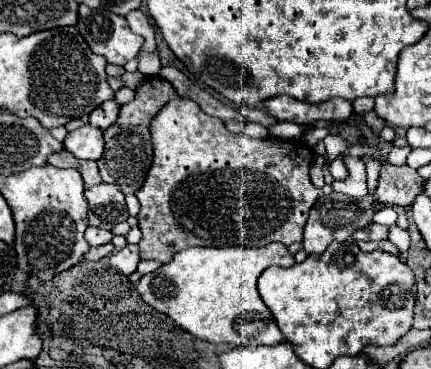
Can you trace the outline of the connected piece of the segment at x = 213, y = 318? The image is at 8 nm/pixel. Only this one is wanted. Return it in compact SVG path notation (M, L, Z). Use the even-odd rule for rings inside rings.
M273 242L263 248L245 248L245 246L227 246L227 248L185 248L171 262L163 264L151 274L145 274L137 282L137 292L143 294L143 300L155 310L171 316L179 326L183 326L193 336L199 336L207 342L229 342L233 346L275 346L283 340L269 308L259 298L257 278L269 266L293 266L295 258L287 246Z

